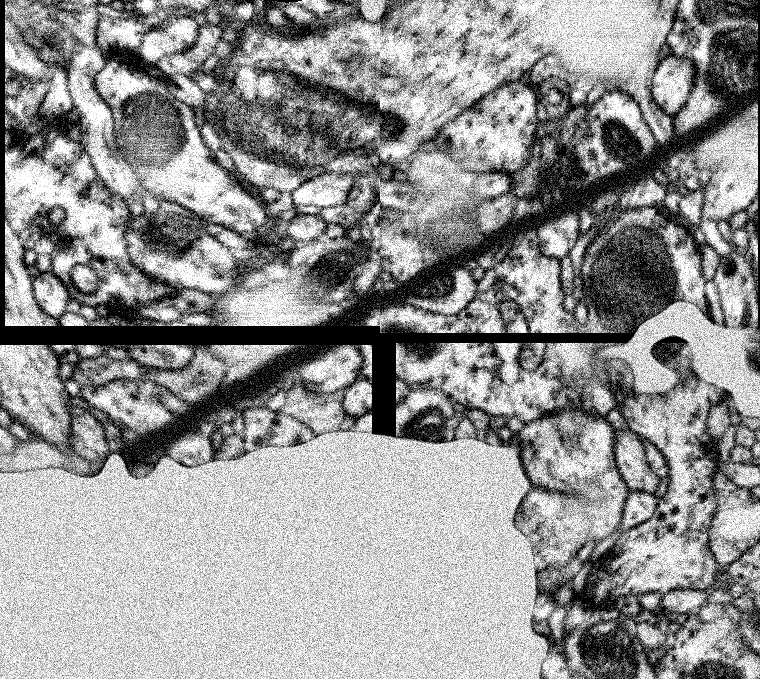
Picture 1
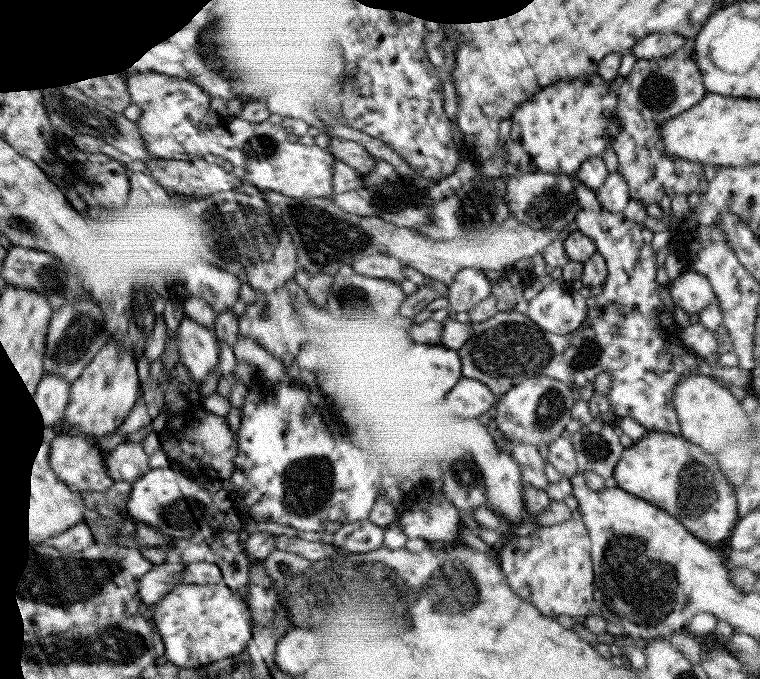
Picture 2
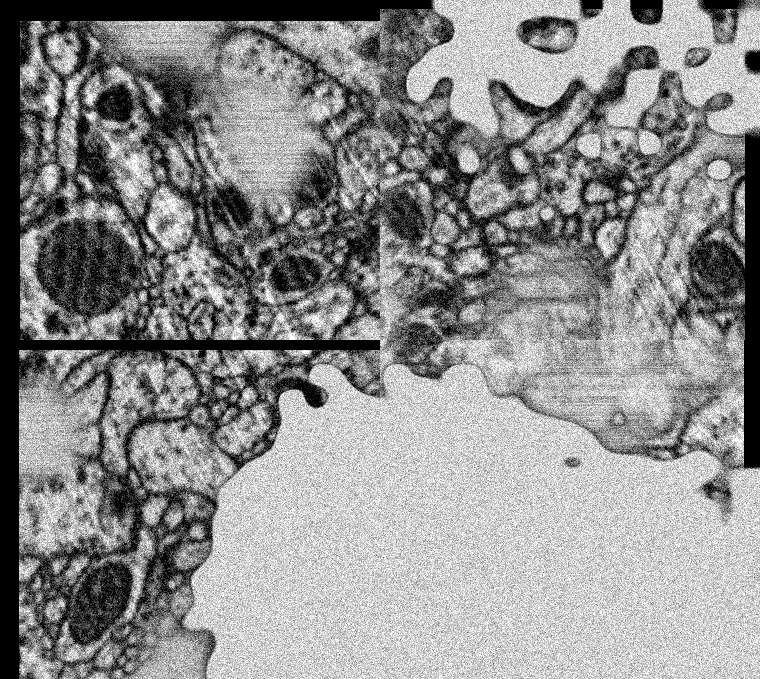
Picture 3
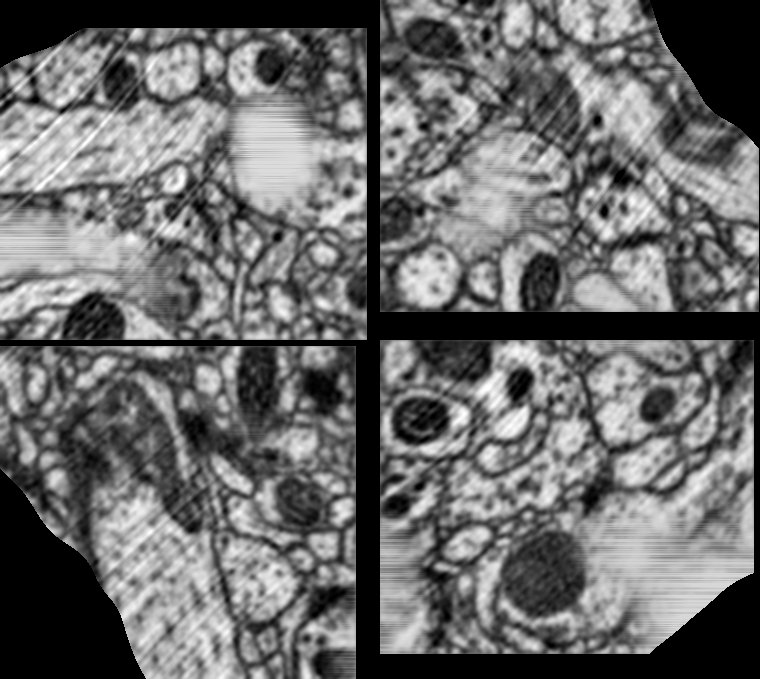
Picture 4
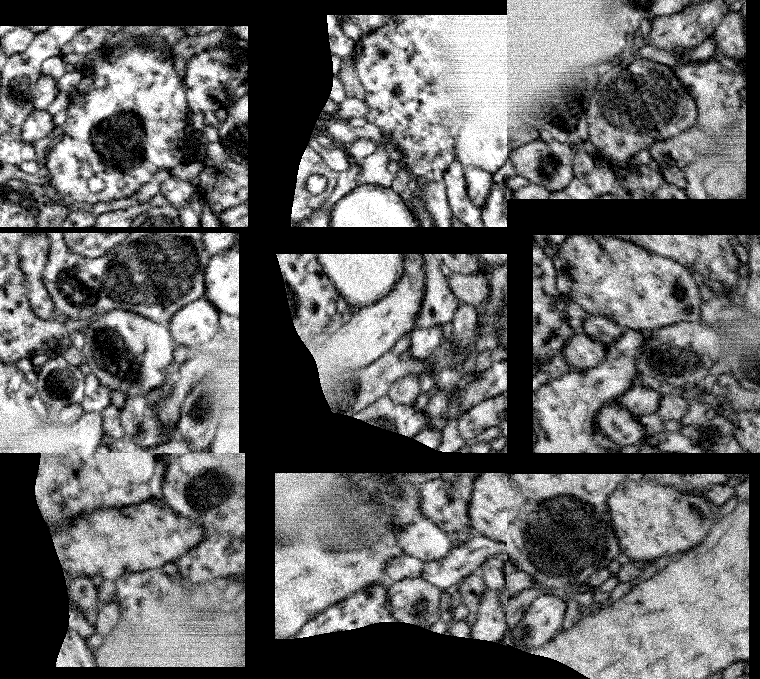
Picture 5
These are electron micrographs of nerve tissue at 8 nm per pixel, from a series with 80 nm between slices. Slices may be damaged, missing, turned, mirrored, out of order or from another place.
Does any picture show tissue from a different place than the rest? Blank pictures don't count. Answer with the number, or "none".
none

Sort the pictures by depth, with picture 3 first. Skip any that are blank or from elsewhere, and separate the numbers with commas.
3, 1, 4, 5, 2

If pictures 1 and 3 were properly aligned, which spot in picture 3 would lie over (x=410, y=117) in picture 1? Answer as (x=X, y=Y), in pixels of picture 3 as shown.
(x=340, y=43)

